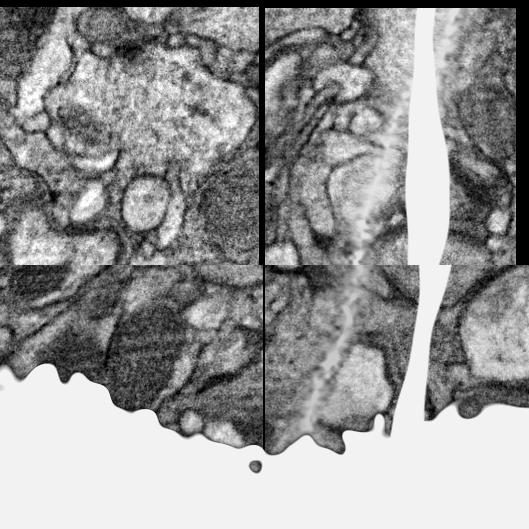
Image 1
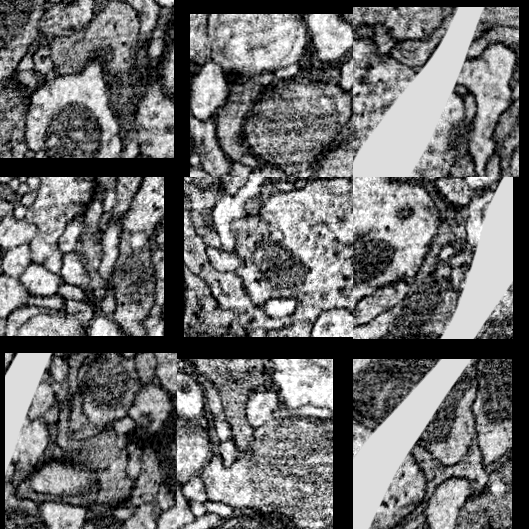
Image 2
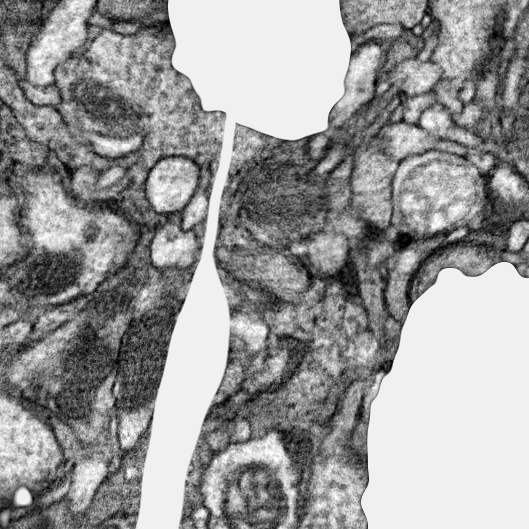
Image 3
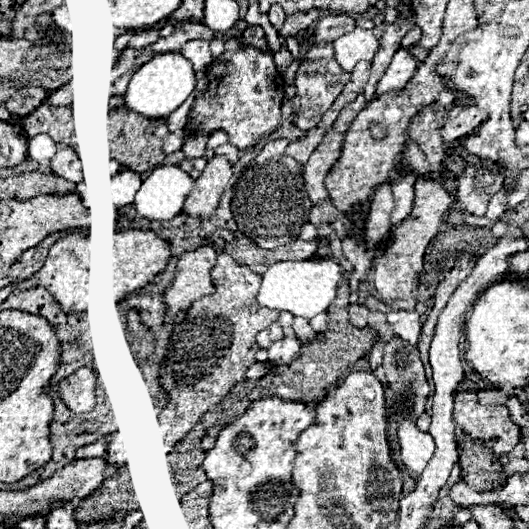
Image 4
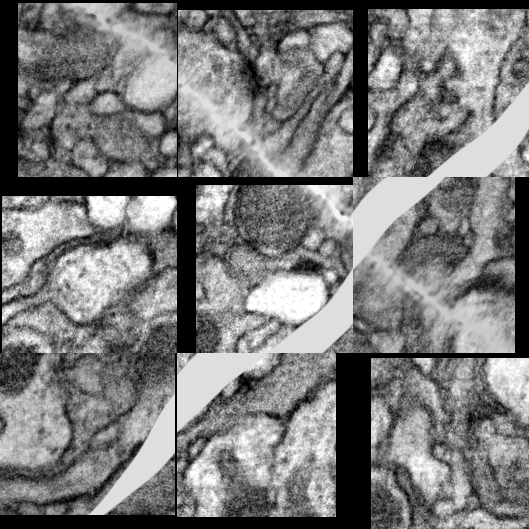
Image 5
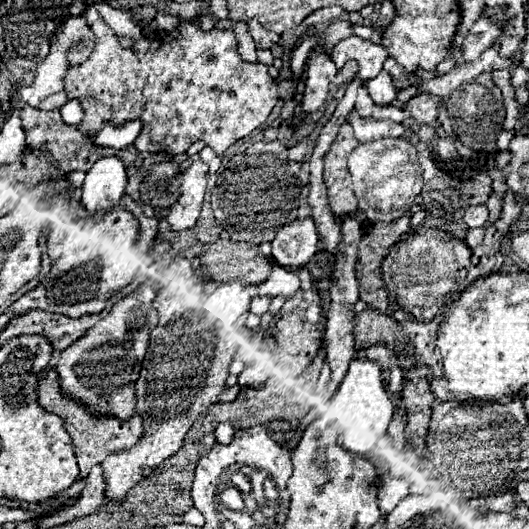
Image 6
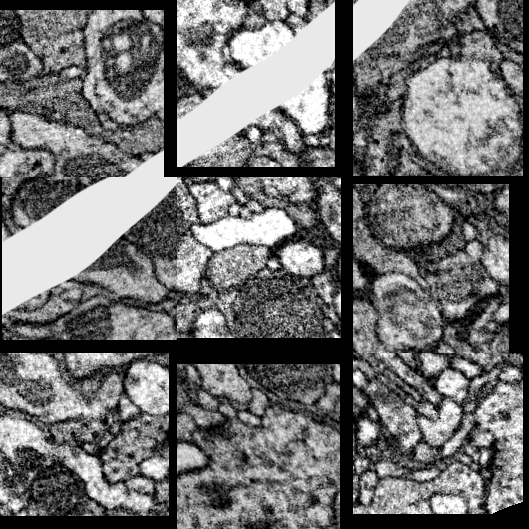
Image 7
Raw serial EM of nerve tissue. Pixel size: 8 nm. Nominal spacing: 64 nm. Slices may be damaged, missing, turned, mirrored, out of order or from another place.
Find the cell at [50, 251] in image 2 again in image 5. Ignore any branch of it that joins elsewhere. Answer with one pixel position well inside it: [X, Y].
[477, 46]

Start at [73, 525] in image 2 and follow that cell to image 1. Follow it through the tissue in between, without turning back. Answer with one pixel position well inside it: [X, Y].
[204, 315]

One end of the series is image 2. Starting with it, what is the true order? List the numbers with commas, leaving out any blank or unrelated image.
2, 3, 1, 6, 7, 5, 4

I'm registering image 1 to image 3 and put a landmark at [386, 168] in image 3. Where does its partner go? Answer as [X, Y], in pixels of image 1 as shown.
[319, 176]

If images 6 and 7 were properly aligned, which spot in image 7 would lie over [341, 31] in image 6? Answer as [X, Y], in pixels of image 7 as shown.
[436, 448]

